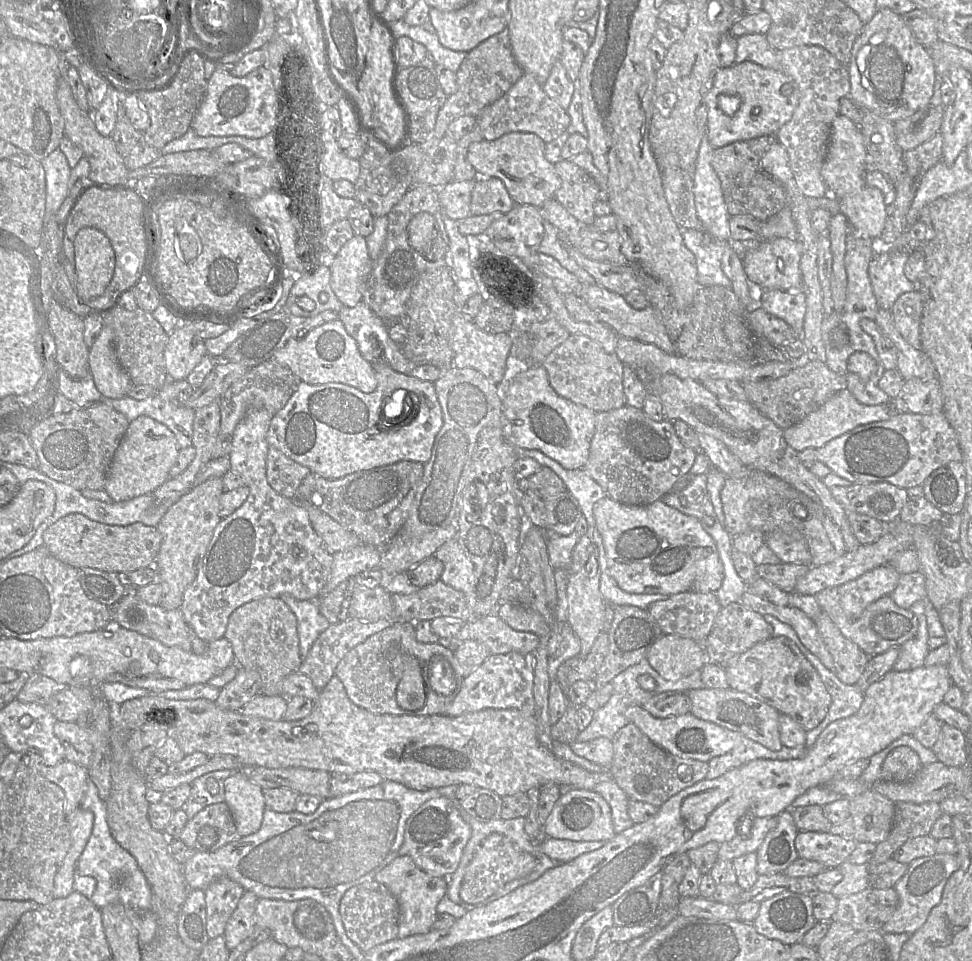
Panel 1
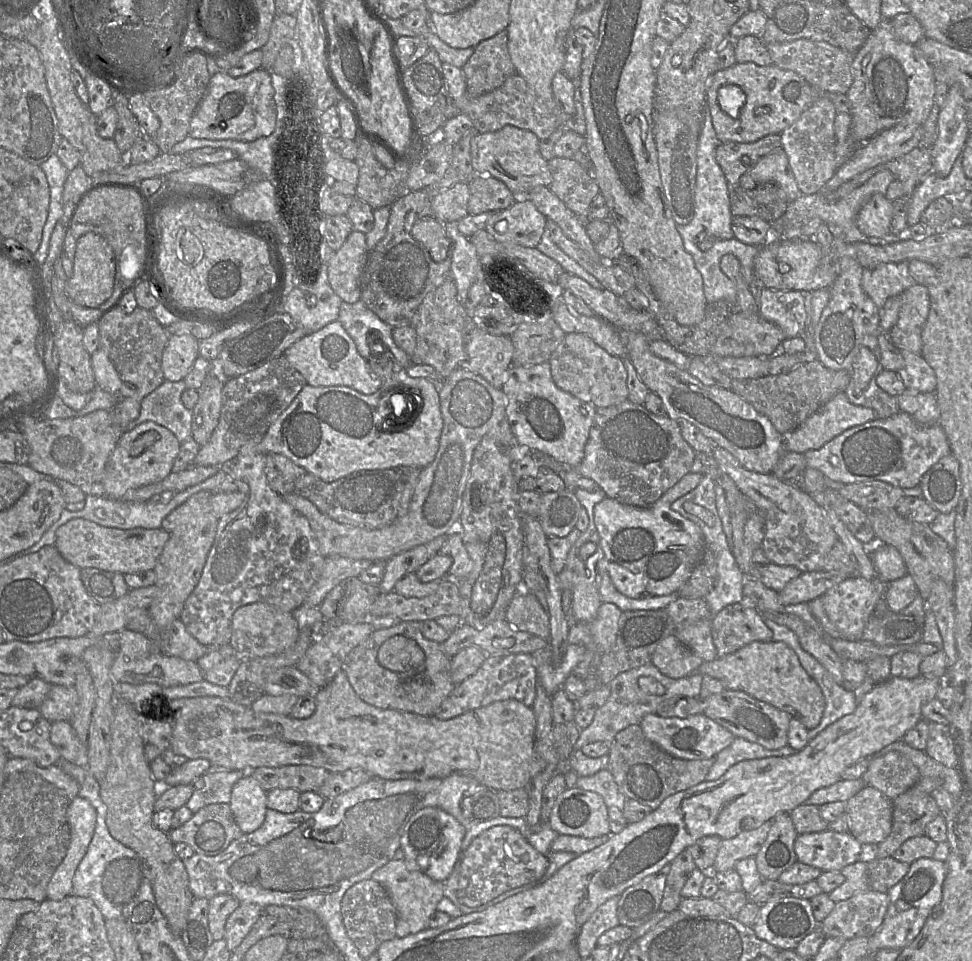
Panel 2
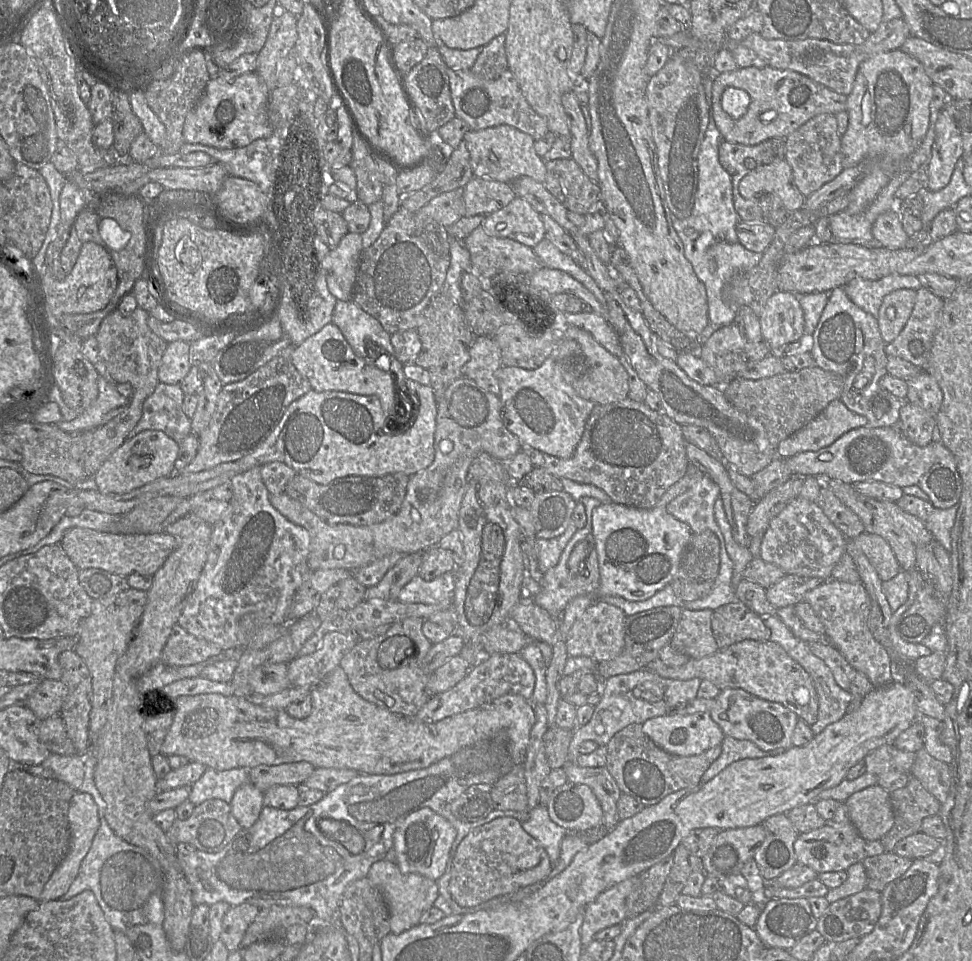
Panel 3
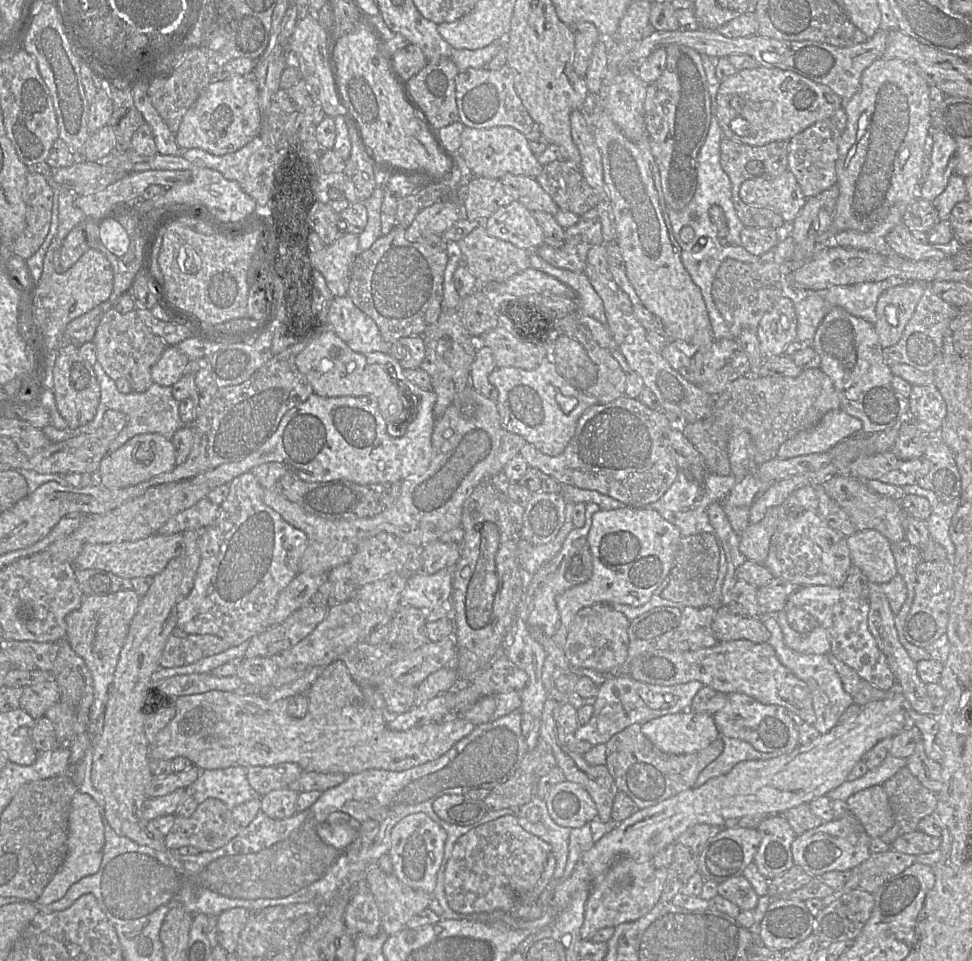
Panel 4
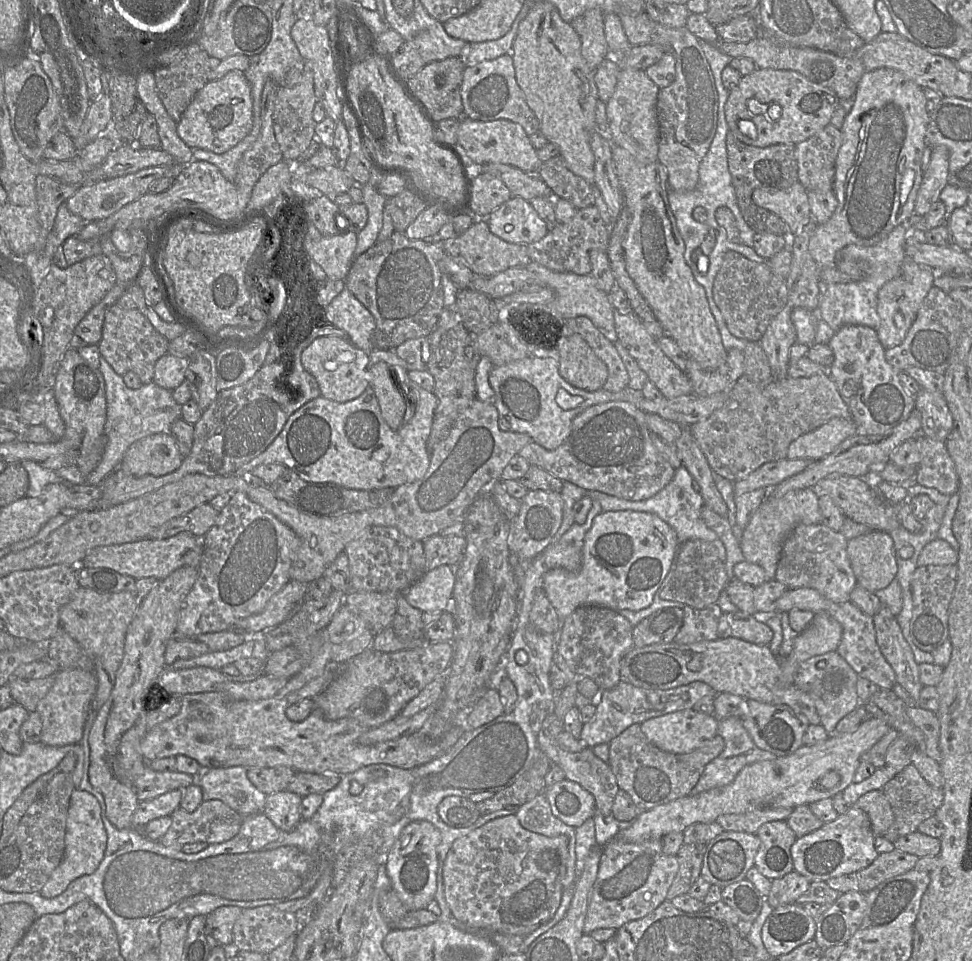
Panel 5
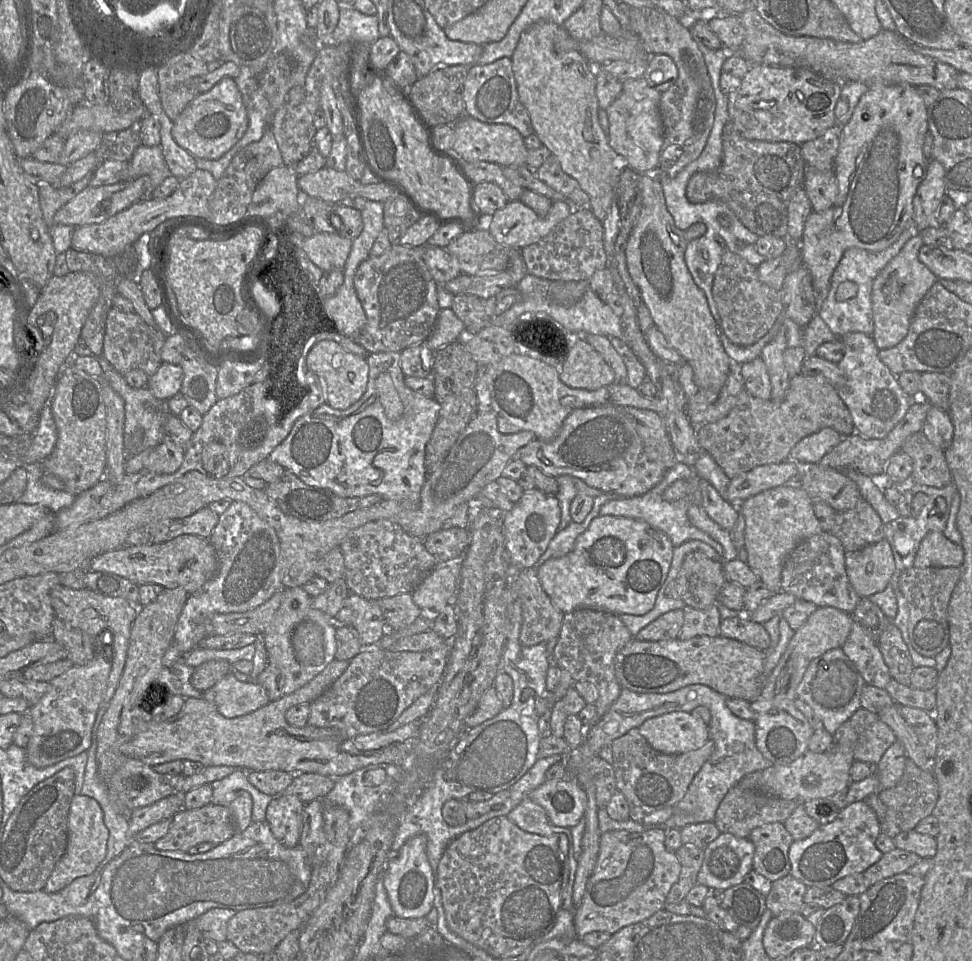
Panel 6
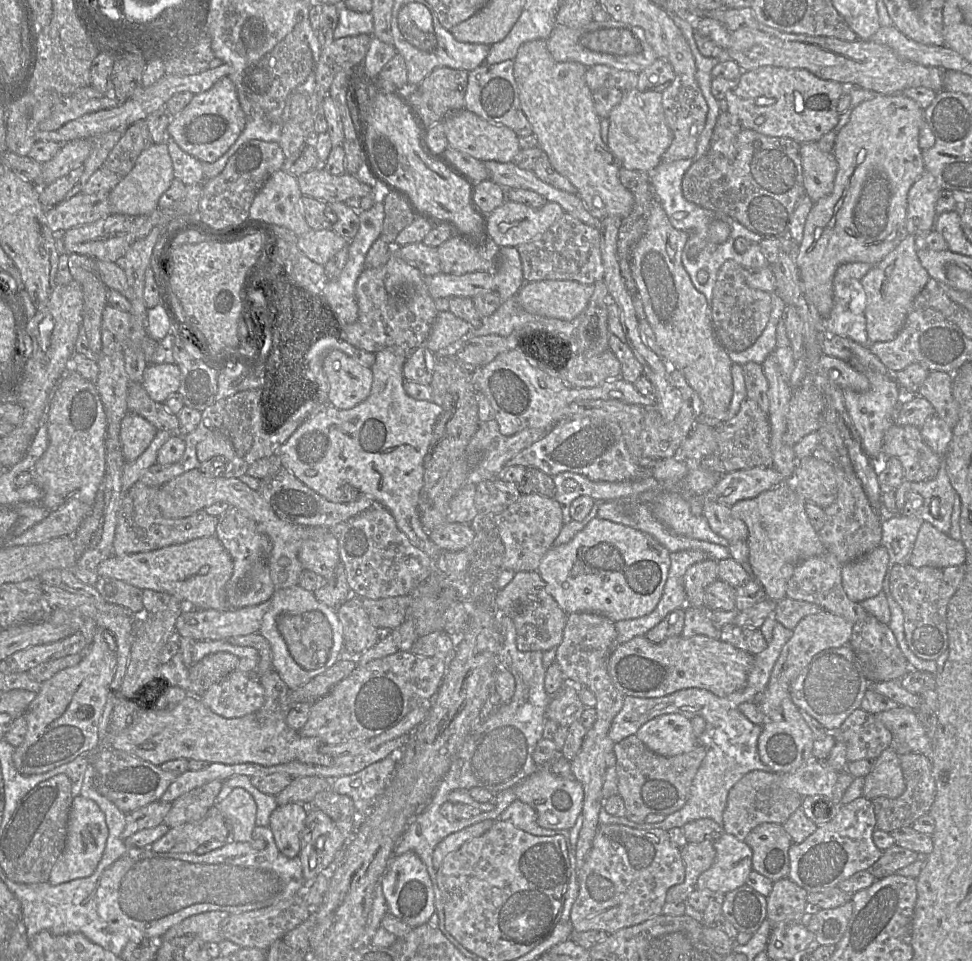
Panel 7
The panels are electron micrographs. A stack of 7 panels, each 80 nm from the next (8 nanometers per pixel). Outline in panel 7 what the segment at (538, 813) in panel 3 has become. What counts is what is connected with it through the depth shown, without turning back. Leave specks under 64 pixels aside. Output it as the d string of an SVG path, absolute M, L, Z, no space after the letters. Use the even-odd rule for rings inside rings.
M516 799L504 812L502 812L499 819L510 822L518 829L535 836L550 837L563 835L568 848L572 873L573 870L576 870L576 852L575 849L571 847L569 830L551 830L540 827L537 823L536 811L530 805L518 799Z

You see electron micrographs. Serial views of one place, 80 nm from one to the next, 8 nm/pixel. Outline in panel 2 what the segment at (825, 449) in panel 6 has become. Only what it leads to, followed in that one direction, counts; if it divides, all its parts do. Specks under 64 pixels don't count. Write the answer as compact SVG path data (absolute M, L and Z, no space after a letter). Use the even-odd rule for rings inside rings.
M845 392L836 394L816 412L810 415L794 430L782 434L783 447L786 452L804 454L808 450L816 450L831 441L844 431L878 419L874 410L852 404Z

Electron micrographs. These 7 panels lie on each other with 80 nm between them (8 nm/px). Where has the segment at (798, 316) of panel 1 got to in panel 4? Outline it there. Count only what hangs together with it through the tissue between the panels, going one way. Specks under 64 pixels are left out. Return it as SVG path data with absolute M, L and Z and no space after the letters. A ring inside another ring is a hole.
M786 286L785 294L763 315L756 328L765 357L783 355L790 343L798 341L794 291L800 290L796 286Z

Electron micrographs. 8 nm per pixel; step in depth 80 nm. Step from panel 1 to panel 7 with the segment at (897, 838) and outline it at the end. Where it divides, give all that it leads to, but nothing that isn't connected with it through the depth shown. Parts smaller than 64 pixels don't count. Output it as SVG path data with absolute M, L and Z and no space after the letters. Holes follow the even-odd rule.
M907 753L899 755L905 780L905 790L897 798L877 797L873 800L876 829L887 833L911 826L918 818L927 815L936 797L936 785L932 775L929 754Z

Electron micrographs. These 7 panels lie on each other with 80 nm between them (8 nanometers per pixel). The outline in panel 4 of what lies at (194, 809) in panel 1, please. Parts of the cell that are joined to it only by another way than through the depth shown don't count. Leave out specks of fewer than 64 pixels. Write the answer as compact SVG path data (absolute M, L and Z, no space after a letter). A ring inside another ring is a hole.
M240 766L201 771L190 787L190 795L198 804L208 798L216 798L230 809L251 799L261 798L248 782L247 768Z

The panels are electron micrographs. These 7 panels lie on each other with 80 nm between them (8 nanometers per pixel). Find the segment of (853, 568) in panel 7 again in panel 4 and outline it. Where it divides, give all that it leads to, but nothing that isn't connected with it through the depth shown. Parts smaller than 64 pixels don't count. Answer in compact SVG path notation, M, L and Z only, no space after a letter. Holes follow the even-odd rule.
M876 530L856 531L847 537L852 564L857 566L868 582L887 583L897 574L896 562L891 550L890 541Z

